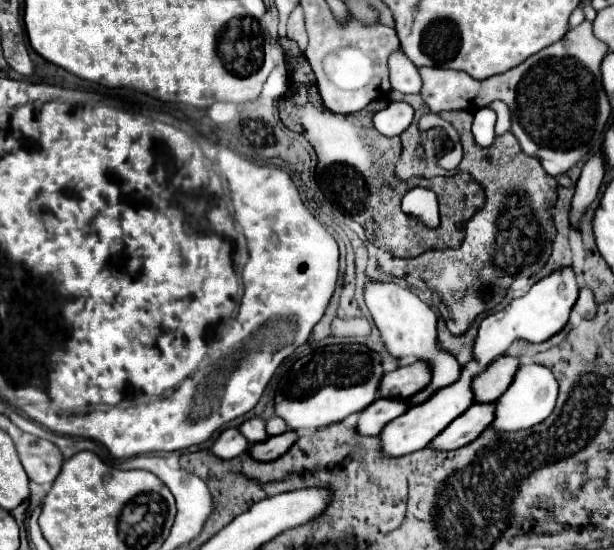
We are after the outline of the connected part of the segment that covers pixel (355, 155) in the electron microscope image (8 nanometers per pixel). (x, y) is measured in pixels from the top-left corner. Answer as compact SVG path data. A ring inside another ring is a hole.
M288 59L288 71L290 71L290 83L288 83L288 91L280 97L278 101L278 109L280 109L280 119L286 127L290 129L298 129L314 147L316 155L318 155L318 165L316 165L316 183L322 189L322 193L326 195L326 199L346 217L354 219L356 223L360 223L366 231L366 237L372 245L376 245L378 249L384 249L396 257L418 257L420 253L424 253L426 249L456 249L462 245L464 241L464 227L468 223L468 219L480 211L486 203L486 195L484 189L472 179L472 175L468 173L458 173L452 177L444 177L444 179L410 179L408 183L400 183L394 177L394 165L400 157L400 139L398 137L384 137L378 131L374 131L372 127L372 115L380 109L384 109L388 105L386 99L380 101L372 101L368 107L364 107L358 113L332 113L324 107L318 89L316 89L316 81L312 75L312 69L308 65L306 59ZM412 187L428 187L432 189L438 197L440 197L440 227L436 229L428 229L426 225L422 225L418 219L412 219L412 215L406 215L400 207L402 195L408 193Z

